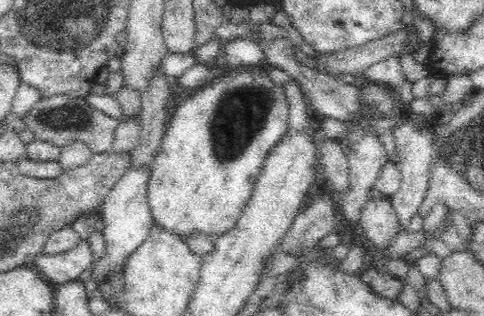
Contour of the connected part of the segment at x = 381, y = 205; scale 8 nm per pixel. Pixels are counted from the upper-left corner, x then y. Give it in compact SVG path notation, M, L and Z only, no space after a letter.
M372 196L366 202L358 221L358 231L378 247L387 246L396 237L397 219L390 198Z

